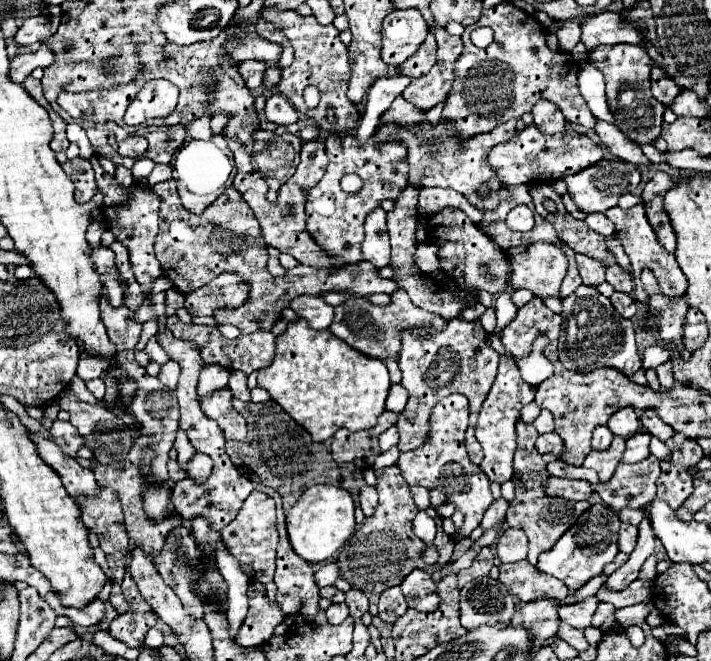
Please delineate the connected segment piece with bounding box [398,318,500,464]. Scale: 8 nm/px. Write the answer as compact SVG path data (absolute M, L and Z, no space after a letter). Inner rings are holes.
M454 318L448 322L446 330L438 334L422 334L422 330L410 330L406 338L402 338L402 354L400 354L400 370L402 370L402 386L410 392L410 400L406 408L400 412L398 430L400 442L398 448L402 452L414 450L424 444L428 430L428 420L436 402L442 396L464 394L470 402L470 419L466 432L466 450L474 464L480 464L484 454L474 436L482 402L486 400L492 382L498 372L500 354L486 344L486 330L480 324L466 322L462 318Z

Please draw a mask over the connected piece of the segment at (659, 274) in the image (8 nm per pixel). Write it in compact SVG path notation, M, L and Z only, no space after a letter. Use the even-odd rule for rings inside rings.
M636 204L636 206L632 206L632 208L628 208L628 210L622 210L622 208L614 206L614 208L606 210L606 216L614 222L614 226L616 226L616 236L620 238L620 242L622 242L622 246L624 246L624 250L626 250L630 262L632 262L632 276L634 276L632 296L636 300L640 300L642 304L648 302L648 294L644 292L640 279L641 272L644 268L648 268L648 270L654 272L654 276L656 276L656 280L658 280L658 284L660 284L660 292L662 292L664 296L668 296L668 298L678 298L678 296L686 294L686 288L688 288L686 276L682 274L682 270L680 270L676 258L674 258L666 248L658 246L658 240L654 238L654 230L652 230L652 226L646 222L646 212L644 212L644 206L642 206L642 204Z

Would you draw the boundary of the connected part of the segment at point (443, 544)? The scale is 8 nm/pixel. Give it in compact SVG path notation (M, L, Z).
M396 464L376 470L376 480L378 480L376 490L380 496L380 504L378 504L376 512L370 518L366 518L366 522L358 530L354 530L354 534L346 540L346 546L342 546L338 560L336 560L338 568L340 568L340 578L344 578L354 590L362 590L368 596L378 596L386 588L398 586L416 568L420 568L428 574L442 570L450 562L450 556L454 550L454 538L442 530L442 518L438 514L432 514L434 522L438 526L434 544L440 552L440 562L434 566L424 564L422 556L420 556L424 542L414 534L414 530L410 526L414 516L418 514L418 506L414 504L410 486L406 486Z

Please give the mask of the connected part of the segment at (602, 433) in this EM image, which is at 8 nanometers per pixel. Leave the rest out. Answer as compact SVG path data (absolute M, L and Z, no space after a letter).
M598 426L598 430L594 430L592 436L592 450L608 450L612 444L614 434L610 434L610 430L606 426Z

